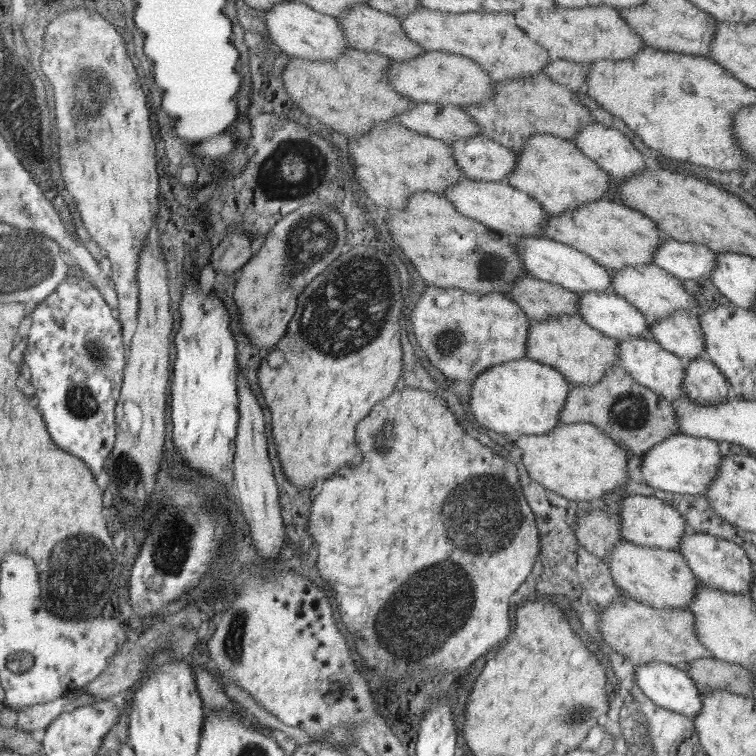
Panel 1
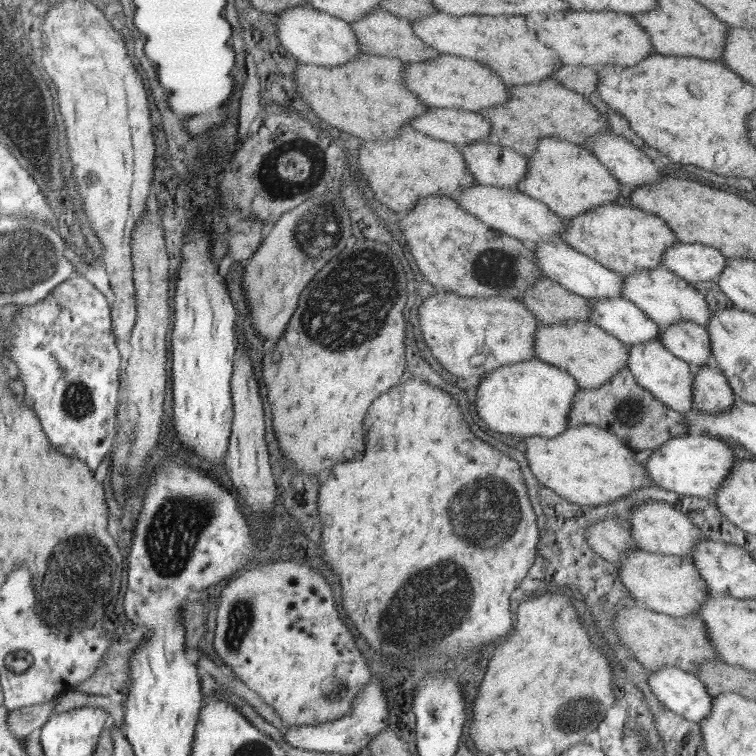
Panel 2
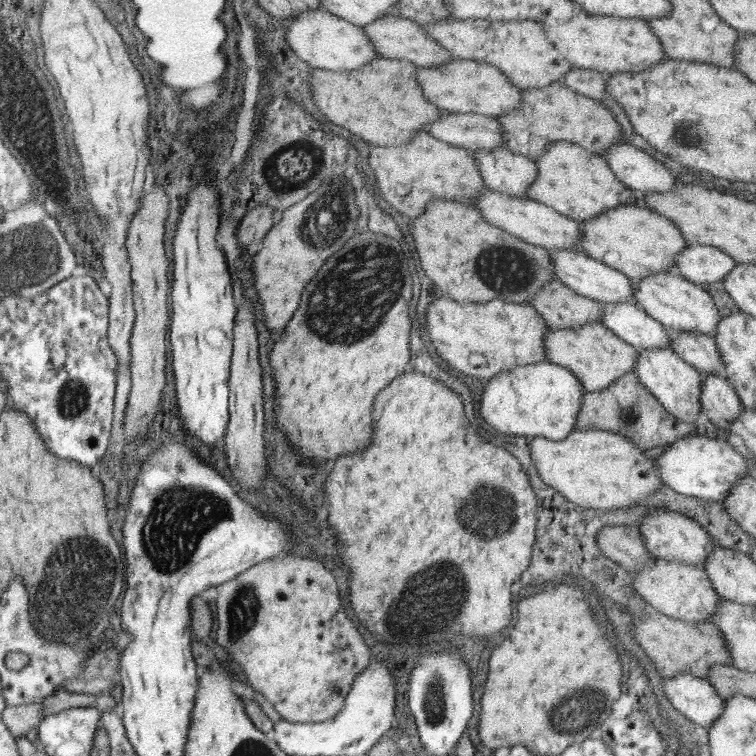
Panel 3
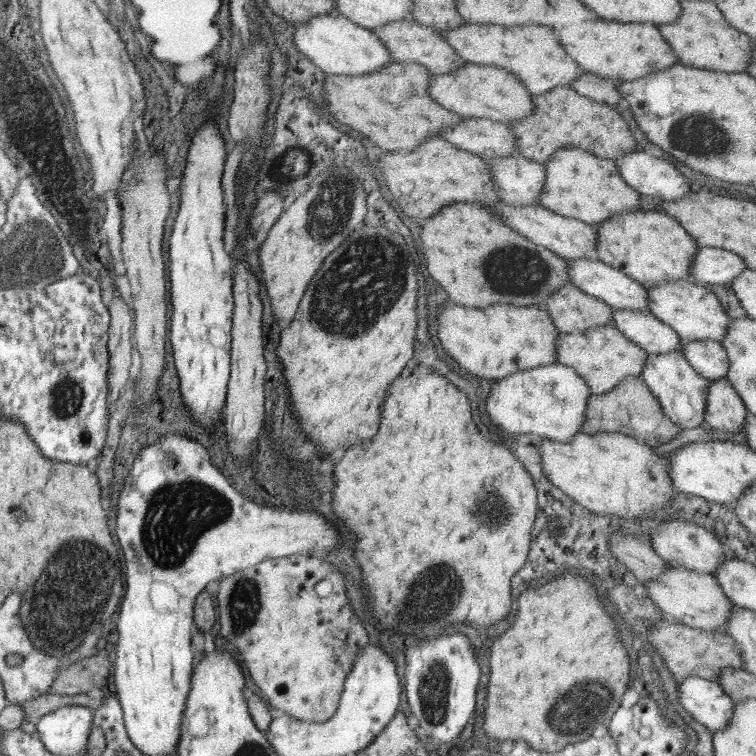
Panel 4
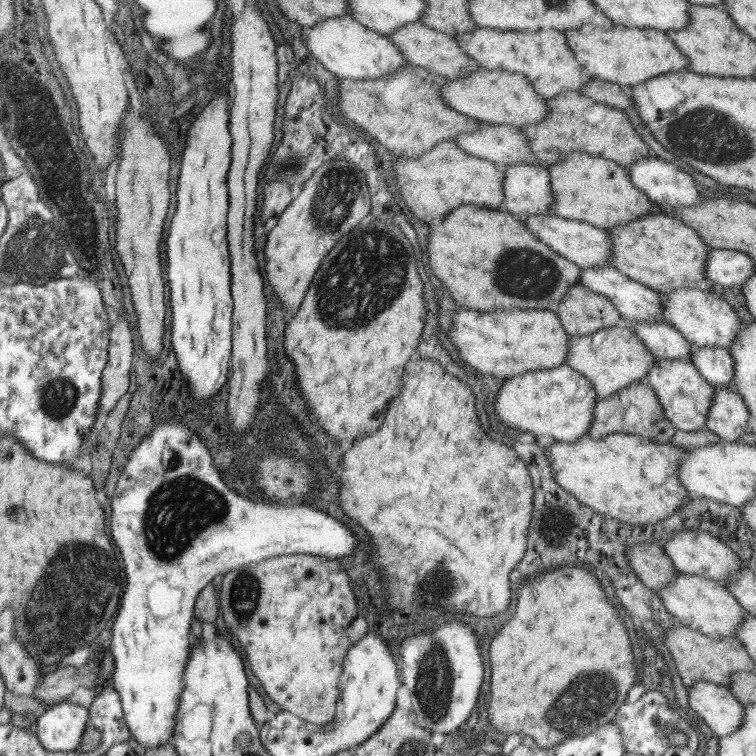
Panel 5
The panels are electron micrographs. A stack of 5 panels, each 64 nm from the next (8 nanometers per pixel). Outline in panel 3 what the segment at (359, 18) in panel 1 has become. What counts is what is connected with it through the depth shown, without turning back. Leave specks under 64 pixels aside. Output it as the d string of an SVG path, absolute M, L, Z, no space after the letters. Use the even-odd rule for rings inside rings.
M388 14L378 20L362 26L364 32L370 37L380 57L386 59L406 59L424 68L436 68L452 61L452 54L446 50L436 39L429 37L419 23L396 14Z

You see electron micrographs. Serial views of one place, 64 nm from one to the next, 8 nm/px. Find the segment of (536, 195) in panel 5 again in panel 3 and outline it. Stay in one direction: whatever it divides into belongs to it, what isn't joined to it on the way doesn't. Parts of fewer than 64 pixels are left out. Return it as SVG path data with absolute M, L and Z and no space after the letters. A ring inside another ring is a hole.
M504 146L492 150L474 150L472 155L477 160L488 189L520 198L529 196L528 189L539 176L536 161Z

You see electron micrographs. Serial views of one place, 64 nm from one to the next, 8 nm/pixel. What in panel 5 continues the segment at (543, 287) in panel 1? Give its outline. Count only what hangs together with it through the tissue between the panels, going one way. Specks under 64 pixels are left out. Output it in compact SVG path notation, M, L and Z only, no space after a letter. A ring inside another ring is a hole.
M575 285L554 312L560 317L562 328L572 337L596 333L623 323L618 309L602 294L594 294L582 285Z

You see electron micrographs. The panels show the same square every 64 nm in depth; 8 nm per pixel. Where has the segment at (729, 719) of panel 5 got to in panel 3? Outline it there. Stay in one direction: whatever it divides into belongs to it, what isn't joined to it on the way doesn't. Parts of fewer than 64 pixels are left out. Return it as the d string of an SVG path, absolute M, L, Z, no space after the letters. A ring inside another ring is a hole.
M677 672L673 676L664 675L664 692L672 706L674 706L674 713L693 721L706 729L710 728L715 721L718 721L720 715L725 709L725 698L722 698L712 686L708 679L698 678L688 672Z

